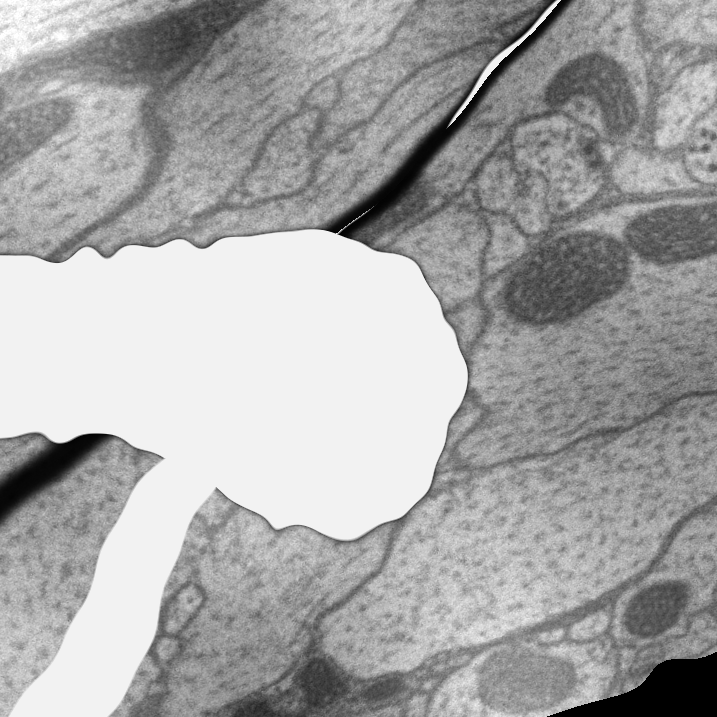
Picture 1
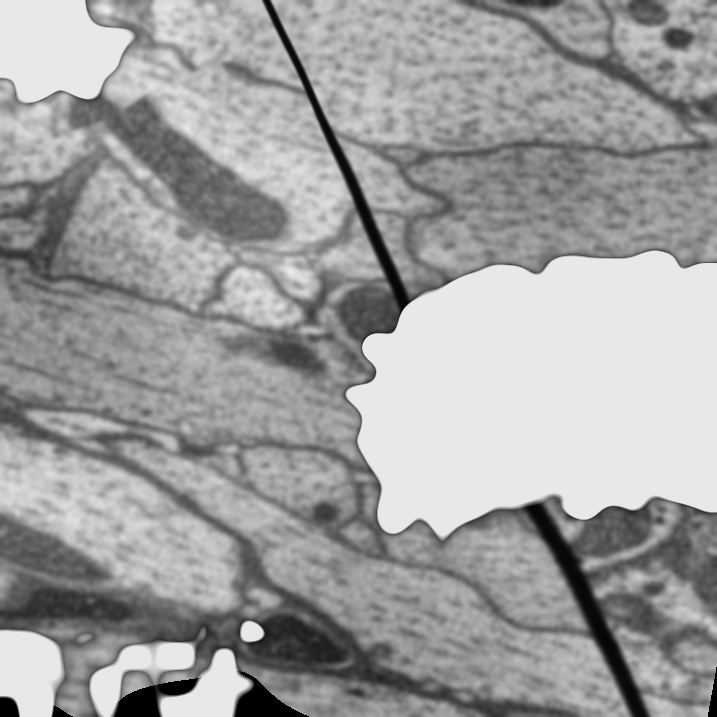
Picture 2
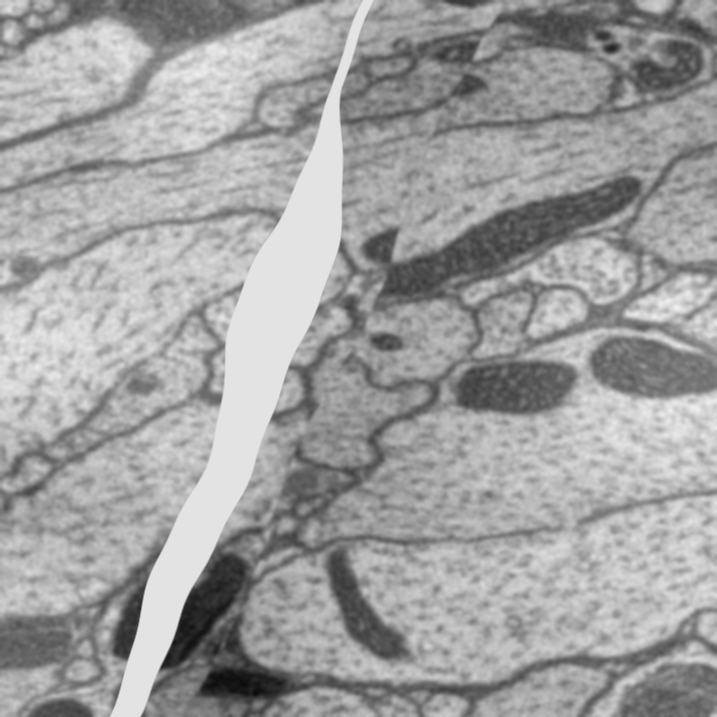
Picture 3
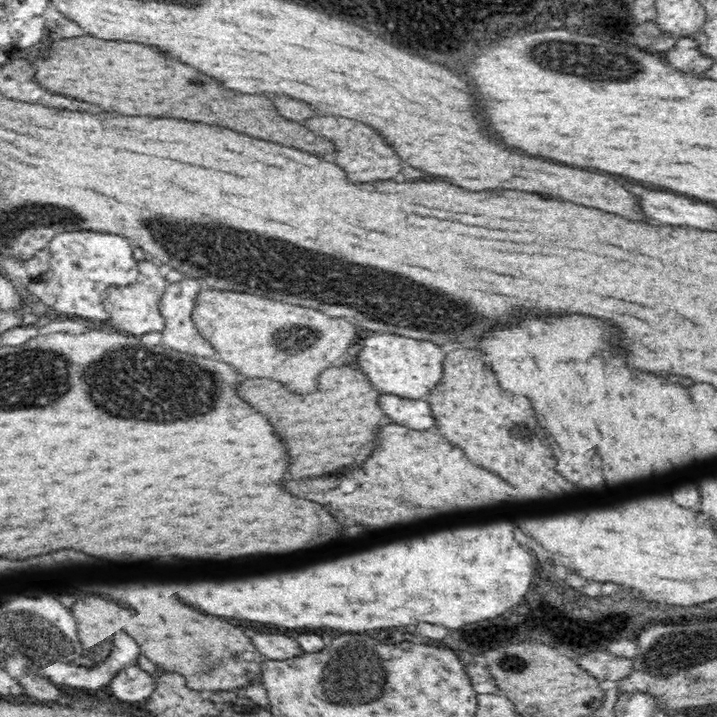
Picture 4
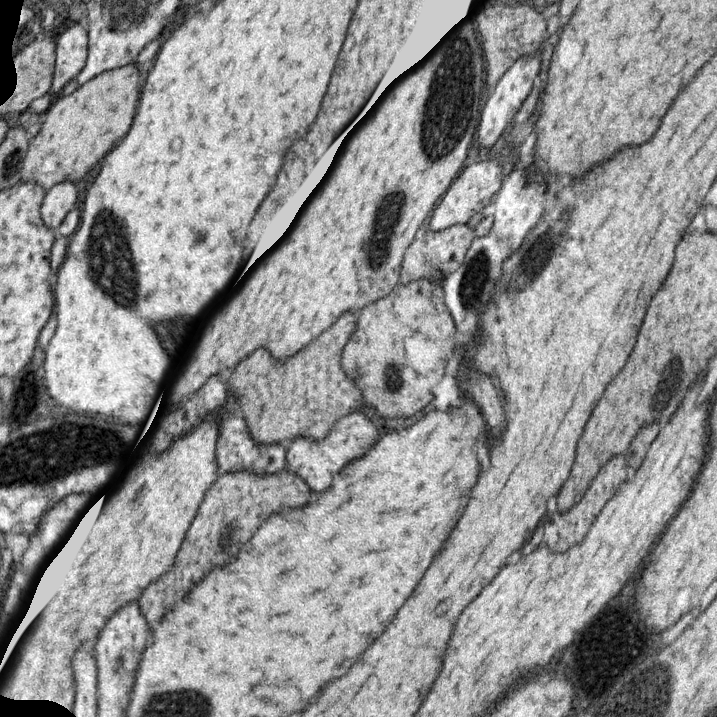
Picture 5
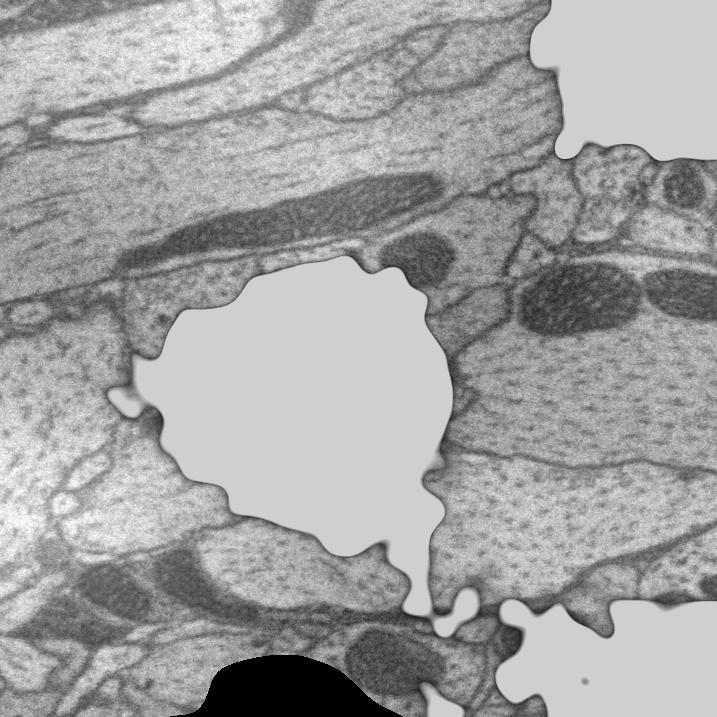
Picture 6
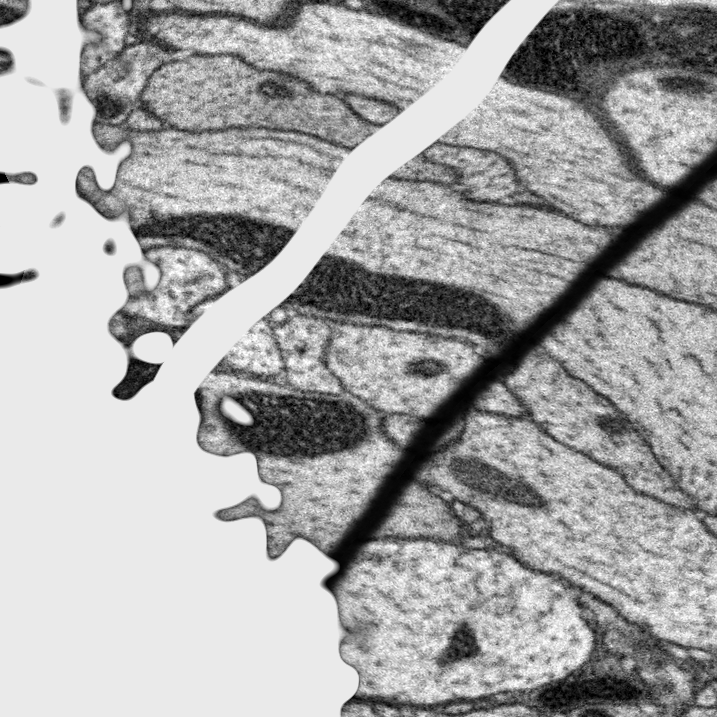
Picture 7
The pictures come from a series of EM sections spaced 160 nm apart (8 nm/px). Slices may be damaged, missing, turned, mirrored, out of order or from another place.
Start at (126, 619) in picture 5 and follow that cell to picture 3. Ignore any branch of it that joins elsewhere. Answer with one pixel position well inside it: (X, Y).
(34, 470)

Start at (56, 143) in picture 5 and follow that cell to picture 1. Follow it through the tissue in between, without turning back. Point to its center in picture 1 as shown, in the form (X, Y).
(656, 609)

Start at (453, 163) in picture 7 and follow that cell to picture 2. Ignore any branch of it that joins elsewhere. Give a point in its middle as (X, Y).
(318, 484)

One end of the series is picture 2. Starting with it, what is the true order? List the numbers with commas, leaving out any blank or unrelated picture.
2, 6, 1, 4, 7, 3, 5

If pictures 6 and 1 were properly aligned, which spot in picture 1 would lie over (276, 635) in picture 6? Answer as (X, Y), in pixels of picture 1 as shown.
(418, 697)

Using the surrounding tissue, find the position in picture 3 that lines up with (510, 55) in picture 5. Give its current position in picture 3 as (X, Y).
(688, 318)

